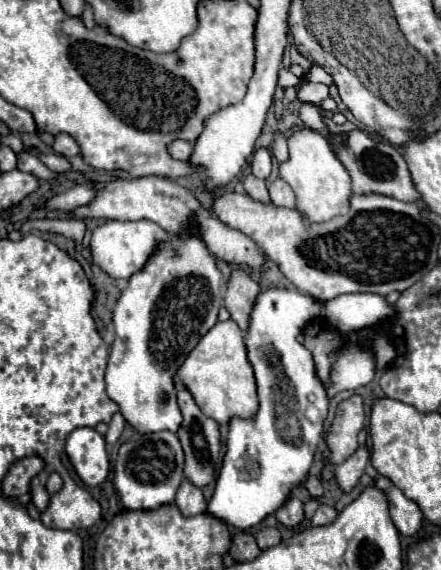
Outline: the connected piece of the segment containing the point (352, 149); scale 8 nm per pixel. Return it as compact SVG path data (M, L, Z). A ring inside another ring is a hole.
M355 129L349 133L347 143L343 147L331 145L331 149L337 153L341 163L349 171L349 175L353 179L353 193L355 195L377 193L377 195L387 195L387 197L393 197L393 199L399 199L405 203L423 201L423 197L419 195L419 191L413 183L407 161L397 147L393 147L389 143L375 143L367 133Z

